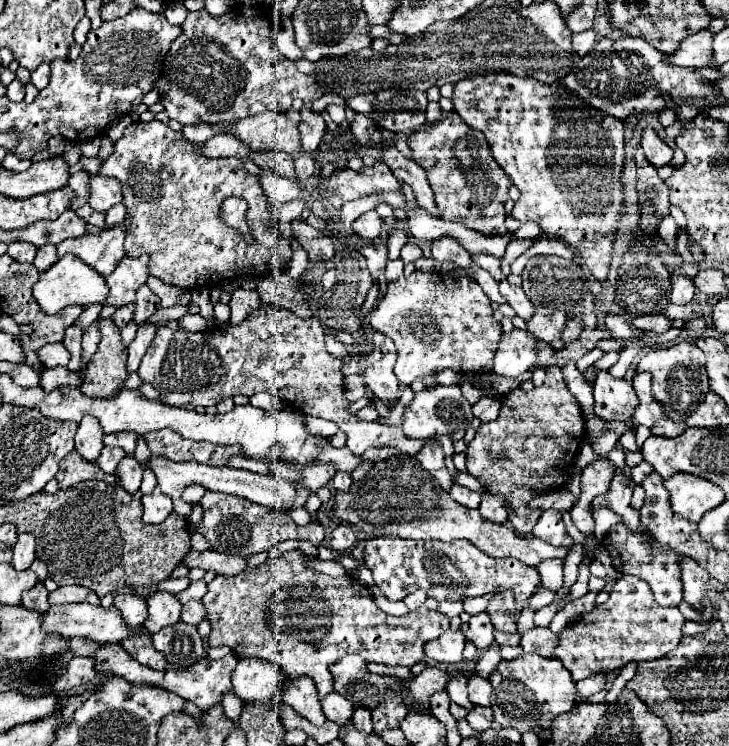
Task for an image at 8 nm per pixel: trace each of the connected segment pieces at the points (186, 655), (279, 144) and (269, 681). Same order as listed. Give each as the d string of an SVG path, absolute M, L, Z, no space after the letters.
M183 621L155 633L153 645L157 651L165 655L165 659L171 665L181 669L197 663L201 657L207 655L203 647L203 639L197 633L197 627Z
M267 111L255 115L253 119L243 119L243 123L227 125L229 133L247 143L253 149L269 149L269 151L285 151L299 153L301 151L301 133L293 119L281 111Z
M239 659L231 683L241 701L271 703L279 695L279 683L283 675L277 665L265 659Z

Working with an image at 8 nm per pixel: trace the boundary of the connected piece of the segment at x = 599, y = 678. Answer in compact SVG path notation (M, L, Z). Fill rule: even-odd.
M593 675L593 677L587 677L583 681L577 681L579 697L587 699L589 695L593 695L597 691L603 691L605 685L607 685L607 675Z

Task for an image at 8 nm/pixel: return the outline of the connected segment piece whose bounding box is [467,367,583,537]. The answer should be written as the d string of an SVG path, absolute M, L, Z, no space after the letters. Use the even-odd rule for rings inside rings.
M549 367L545 371L547 371L547 377L541 387L531 389L531 391L513 389L509 395L505 395L501 399L499 417L495 421L483 423L477 429L475 439L467 447L469 473L485 487L487 493L505 497L505 503L509 505L509 523L521 537L531 531L531 527L537 523L537 519L541 515L541 509L535 509L535 511L529 509L529 501L551 489L559 489L569 481L571 467L575 463L575 455L577 455L581 439L583 439L583 427L579 429L581 437L575 437L575 423L577 423L577 427L583 423L581 415L577 415L577 413L583 413L579 407L579 401L567 389L559 367Z

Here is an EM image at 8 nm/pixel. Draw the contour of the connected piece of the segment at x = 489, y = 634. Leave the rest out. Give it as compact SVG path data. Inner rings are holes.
M479 613L469 619L469 631L465 633L465 639L471 641L477 649L487 649L493 645L493 627L491 619L485 613Z

